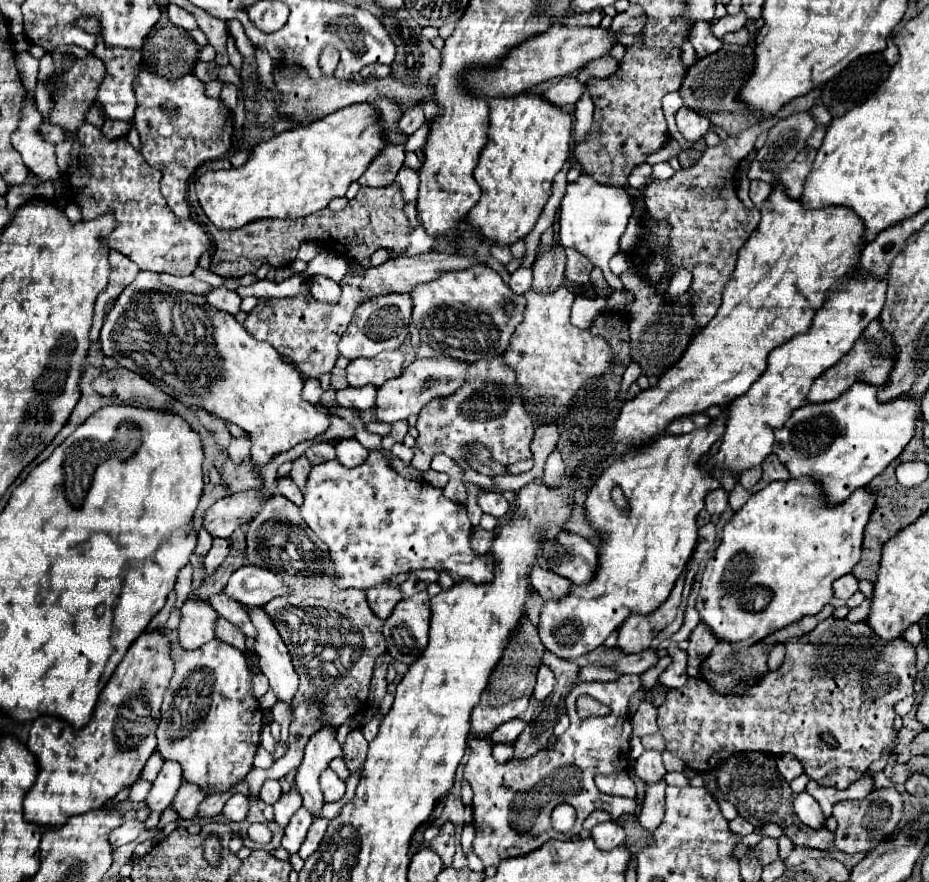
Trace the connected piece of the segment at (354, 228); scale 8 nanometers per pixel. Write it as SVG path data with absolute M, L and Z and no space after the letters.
M196 177L190 179L188 201L192 211L198 215L198 221L202 223L202 227L212 239L214 251L212 251L210 271L214 271L220 277L242 277L246 273L256 273L262 265L270 265L276 269L284 267L296 259L296 253L304 241L320 241L326 247L338 251L340 255L348 259L356 259L354 263L362 267L370 267L370 257L380 247L392 251L394 255L402 255L410 245L408 237L414 227L408 223L408 217L402 211L404 199L398 183L386 189L362 187L358 195L352 201L348 201L346 209L338 213L330 209L322 209L298 221L254 221L254 225L246 225L246 229L236 229L234 233L222 233L220 229L214 229L210 221L206 221L194 193L194 181Z

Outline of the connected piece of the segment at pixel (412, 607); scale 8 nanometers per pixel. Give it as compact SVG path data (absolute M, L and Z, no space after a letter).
M426 591L416 593L410 601L400 601L384 621L388 653L402 663L414 663L428 645L430 597Z

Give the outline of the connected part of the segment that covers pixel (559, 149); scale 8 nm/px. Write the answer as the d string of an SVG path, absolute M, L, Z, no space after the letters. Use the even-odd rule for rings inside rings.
M526 93L488 101L488 107L488 145L482 149L474 169L482 197L470 209L466 221L478 229L484 243L506 247L534 229L552 193L554 175L570 157L572 117L560 107L542 101L542 95Z

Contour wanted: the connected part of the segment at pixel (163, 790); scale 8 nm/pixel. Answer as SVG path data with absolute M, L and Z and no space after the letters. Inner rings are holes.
M166 761L154 781L154 787L150 789L150 793L144 799L146 807L150 809L150 813L144 821L146 829L154 829L158 825L162 811L170 805L170 801L174 799L174 793L178 791L180 785L182 785L182 769L178 769L178 765L174 765L172 761Z

